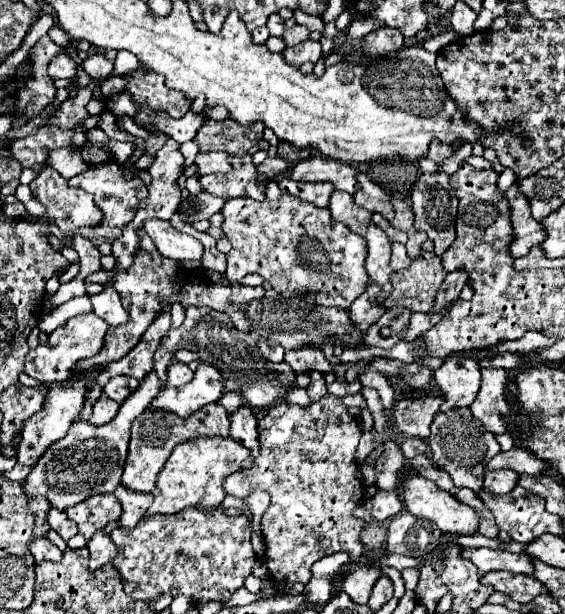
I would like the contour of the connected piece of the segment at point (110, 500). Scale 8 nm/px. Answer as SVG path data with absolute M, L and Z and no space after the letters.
M94 495L92 499L76 503L76 507L68 507L66 515L78 525L78 531L88 541L110 521L120 519L122 507L114 495Z

